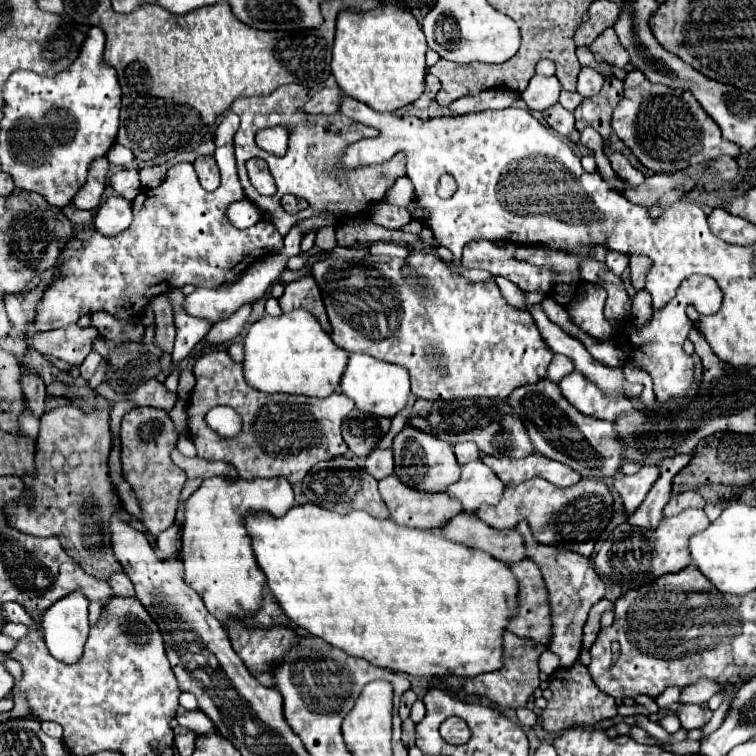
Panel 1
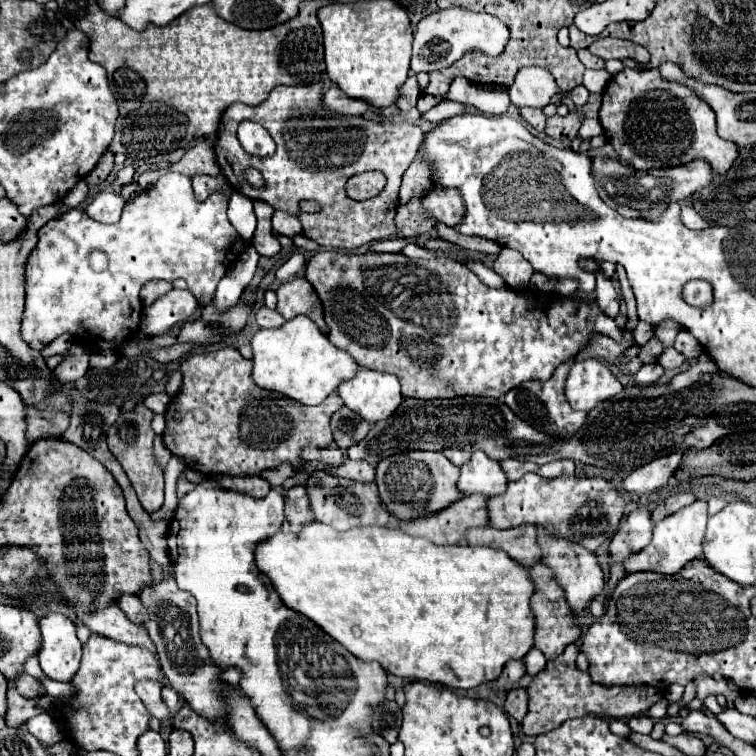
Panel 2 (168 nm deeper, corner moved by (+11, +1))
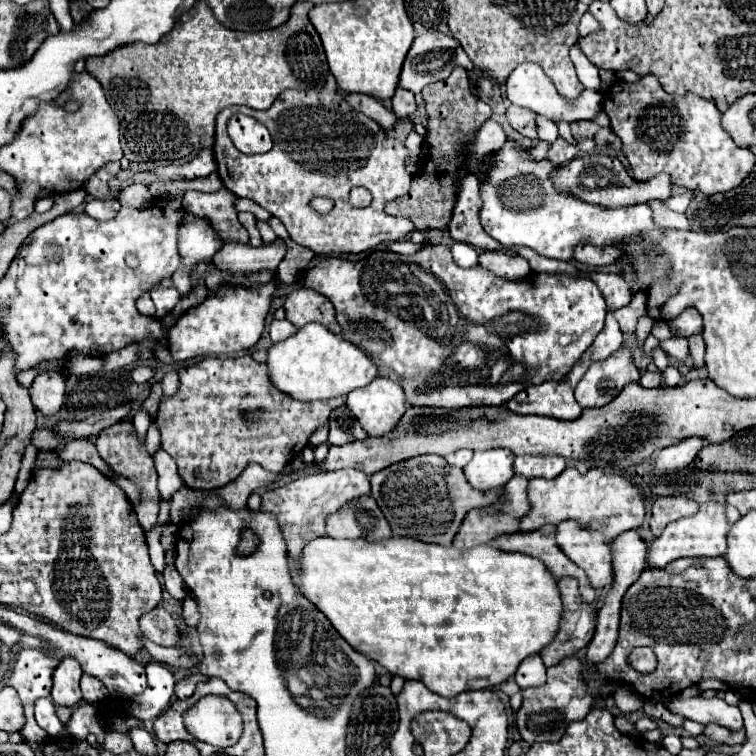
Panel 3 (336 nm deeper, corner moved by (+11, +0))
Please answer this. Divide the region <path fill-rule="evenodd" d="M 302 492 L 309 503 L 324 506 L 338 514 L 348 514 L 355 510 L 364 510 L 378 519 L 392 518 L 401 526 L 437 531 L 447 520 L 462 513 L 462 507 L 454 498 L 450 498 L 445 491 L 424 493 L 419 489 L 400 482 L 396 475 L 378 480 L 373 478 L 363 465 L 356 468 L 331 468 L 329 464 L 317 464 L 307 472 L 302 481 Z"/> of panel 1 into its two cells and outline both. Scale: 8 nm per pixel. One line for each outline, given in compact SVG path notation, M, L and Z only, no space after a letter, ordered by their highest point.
M317 464L307 472L302 481L302 492L307 496L309 503L324 506L338 514L348 514L355 510L364 510L378 519L390 517L387 504L379 493L378 481L373 478L363 465L356 468L331 468L329 464Z
M396 475L378 480L378 489L381 498L387 504L390 518L401 526L437 531L447 520L462 513L461 504L455 501L454 498L450 498L445 491L424 493L422 490L412 489L412 487L404 485L404 482L400 482L400 478L396 477Z

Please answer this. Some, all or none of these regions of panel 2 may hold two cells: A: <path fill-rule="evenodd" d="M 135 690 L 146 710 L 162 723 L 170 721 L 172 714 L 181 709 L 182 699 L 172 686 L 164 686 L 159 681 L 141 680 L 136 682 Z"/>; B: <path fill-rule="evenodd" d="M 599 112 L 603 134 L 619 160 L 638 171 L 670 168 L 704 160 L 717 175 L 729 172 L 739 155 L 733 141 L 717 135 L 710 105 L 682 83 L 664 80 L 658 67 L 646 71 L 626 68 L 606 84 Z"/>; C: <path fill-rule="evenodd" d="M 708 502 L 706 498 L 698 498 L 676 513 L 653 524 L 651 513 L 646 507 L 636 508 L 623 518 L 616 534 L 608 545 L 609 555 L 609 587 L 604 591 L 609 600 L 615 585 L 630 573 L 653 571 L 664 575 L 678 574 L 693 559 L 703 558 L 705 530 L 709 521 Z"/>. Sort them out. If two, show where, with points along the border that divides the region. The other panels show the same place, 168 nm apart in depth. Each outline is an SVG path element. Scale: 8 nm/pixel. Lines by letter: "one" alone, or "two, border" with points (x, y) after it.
A: two, border (163, 685), (160, 690), (160, 698), (171, 714)
B: one
C: two, border (654, 524), (652, 526), (650, 542), (642, 549), (633, 553), (622, 564), (629, 573)

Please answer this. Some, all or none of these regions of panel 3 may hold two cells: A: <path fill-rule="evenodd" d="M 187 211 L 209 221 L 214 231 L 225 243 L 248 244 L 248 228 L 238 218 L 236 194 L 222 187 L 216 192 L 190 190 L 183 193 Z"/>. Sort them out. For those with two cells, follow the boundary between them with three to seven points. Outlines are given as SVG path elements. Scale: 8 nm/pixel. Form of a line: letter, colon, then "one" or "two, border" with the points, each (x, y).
A: one

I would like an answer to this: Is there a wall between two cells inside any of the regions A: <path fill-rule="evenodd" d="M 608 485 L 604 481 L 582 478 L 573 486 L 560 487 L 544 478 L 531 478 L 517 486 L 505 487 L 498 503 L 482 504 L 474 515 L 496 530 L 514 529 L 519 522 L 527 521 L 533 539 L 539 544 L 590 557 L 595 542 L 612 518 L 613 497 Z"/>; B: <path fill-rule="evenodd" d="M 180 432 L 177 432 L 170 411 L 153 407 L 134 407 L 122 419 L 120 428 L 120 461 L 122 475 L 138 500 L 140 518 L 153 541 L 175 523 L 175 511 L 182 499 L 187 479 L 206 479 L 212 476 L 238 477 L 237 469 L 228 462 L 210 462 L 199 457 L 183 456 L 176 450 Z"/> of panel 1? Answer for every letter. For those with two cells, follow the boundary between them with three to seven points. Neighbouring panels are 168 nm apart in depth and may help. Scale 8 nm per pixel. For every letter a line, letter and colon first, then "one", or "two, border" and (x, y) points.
A: one
B: two, border (175, 449), (170, 452), (170, 458), (184, 471), (188, 478)

